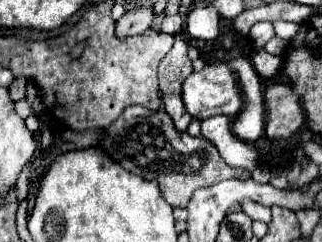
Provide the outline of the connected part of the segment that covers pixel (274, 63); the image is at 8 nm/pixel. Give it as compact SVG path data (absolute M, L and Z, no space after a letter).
M257 49L251 61L253 61L255 71L257 71L263 79L275 77L277 71L281 69L281 65L283 65L283 59L281 59L281 57L275 57L275 55L267 53L265 49Z

